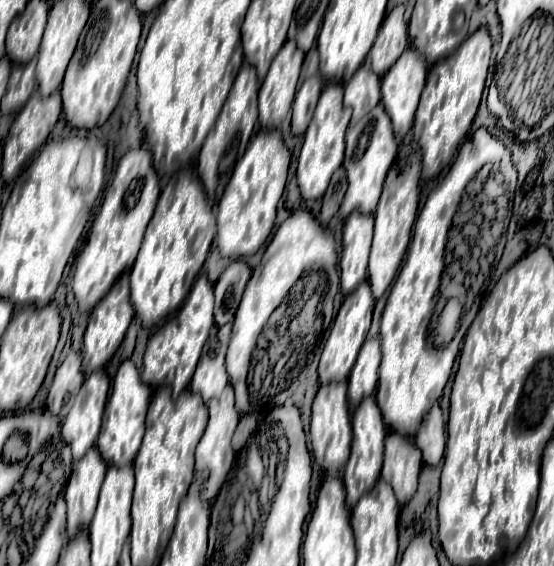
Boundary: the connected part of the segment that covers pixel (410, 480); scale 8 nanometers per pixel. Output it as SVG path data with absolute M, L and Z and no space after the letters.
M389 431L385 439L385 463L381 479L393 487L399 507L407 505L415 495L421 467L421 453L413 441L407 441L407 437L399 437L399 433Z

